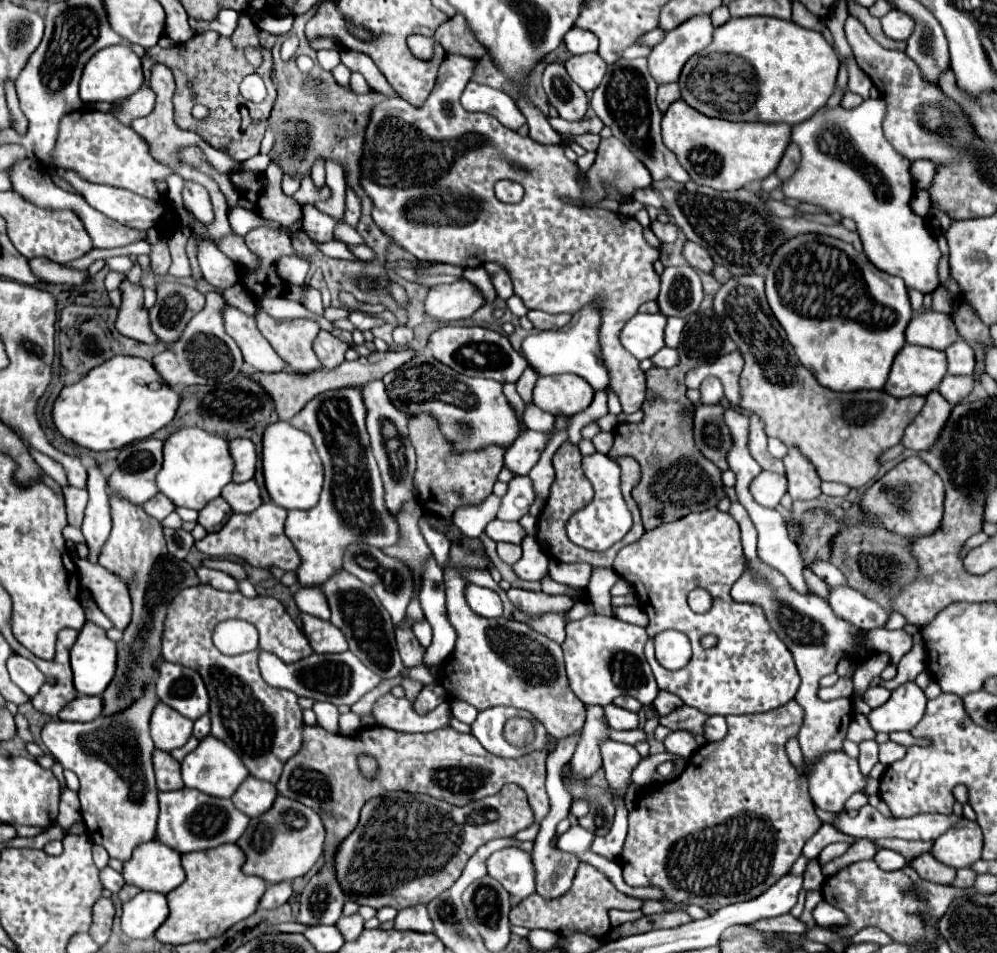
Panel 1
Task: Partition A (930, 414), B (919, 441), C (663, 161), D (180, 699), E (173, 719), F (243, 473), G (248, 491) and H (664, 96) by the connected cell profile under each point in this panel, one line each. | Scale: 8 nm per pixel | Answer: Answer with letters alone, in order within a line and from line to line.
A B
C
D
E
F
G
H

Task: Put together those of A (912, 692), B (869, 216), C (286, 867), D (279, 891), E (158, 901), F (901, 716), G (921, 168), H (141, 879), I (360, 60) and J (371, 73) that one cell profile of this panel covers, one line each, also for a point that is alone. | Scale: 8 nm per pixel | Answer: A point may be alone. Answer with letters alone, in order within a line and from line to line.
A F
B
C
D
E
G
H
I J

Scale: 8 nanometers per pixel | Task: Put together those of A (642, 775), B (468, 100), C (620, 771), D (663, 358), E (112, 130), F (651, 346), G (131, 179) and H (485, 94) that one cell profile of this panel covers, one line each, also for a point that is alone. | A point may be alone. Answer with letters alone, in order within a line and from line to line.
A
B H
C
D
E G
F

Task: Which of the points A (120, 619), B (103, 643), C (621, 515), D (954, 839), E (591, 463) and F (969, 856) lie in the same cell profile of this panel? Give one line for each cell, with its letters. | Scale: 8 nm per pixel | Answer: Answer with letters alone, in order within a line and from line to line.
A
B
C E
D F

